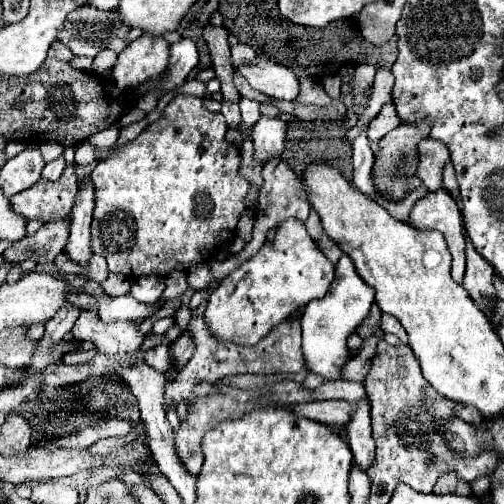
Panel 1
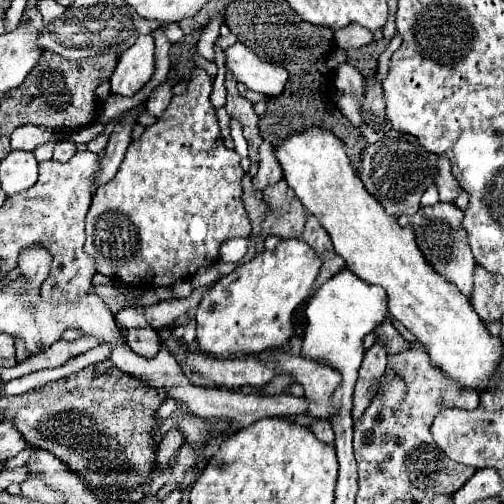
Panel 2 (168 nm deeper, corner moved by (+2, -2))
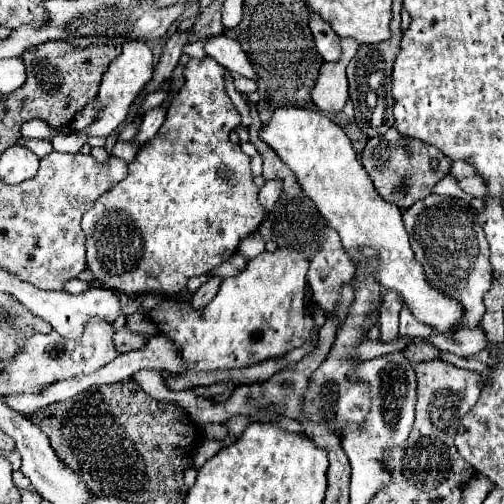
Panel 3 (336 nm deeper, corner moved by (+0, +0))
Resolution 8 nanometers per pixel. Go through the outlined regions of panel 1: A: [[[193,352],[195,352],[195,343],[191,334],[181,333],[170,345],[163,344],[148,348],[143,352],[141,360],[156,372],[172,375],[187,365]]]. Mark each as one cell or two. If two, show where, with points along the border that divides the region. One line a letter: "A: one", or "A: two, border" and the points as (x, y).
A: two, border (170, 345), (169, 354), (172, 366), (169, 373)

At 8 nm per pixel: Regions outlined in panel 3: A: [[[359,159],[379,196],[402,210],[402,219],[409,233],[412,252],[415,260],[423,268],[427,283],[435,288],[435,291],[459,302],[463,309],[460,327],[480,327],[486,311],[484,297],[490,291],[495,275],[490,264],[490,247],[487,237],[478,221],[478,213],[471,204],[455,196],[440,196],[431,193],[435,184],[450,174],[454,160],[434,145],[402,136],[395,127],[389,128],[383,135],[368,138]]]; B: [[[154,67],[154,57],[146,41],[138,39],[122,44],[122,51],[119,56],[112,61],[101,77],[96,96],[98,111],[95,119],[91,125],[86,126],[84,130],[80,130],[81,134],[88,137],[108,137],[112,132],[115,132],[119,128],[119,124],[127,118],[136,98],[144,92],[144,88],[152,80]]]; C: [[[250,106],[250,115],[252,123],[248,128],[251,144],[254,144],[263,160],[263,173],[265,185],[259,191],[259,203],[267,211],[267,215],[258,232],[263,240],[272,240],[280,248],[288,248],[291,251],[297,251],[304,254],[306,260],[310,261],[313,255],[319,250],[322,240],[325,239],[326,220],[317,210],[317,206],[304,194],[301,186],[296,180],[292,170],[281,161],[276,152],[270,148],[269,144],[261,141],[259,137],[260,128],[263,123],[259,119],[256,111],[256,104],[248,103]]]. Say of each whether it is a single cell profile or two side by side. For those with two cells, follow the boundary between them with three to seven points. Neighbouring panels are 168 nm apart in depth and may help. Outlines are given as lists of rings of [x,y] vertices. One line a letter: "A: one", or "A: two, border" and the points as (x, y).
A: two, border (431, 193), (418, 199), (402, 211)
B: one
C: two, border (267, 179), (278, 178), (281, 182), (281, 191), (272, 209), (267, 212)

